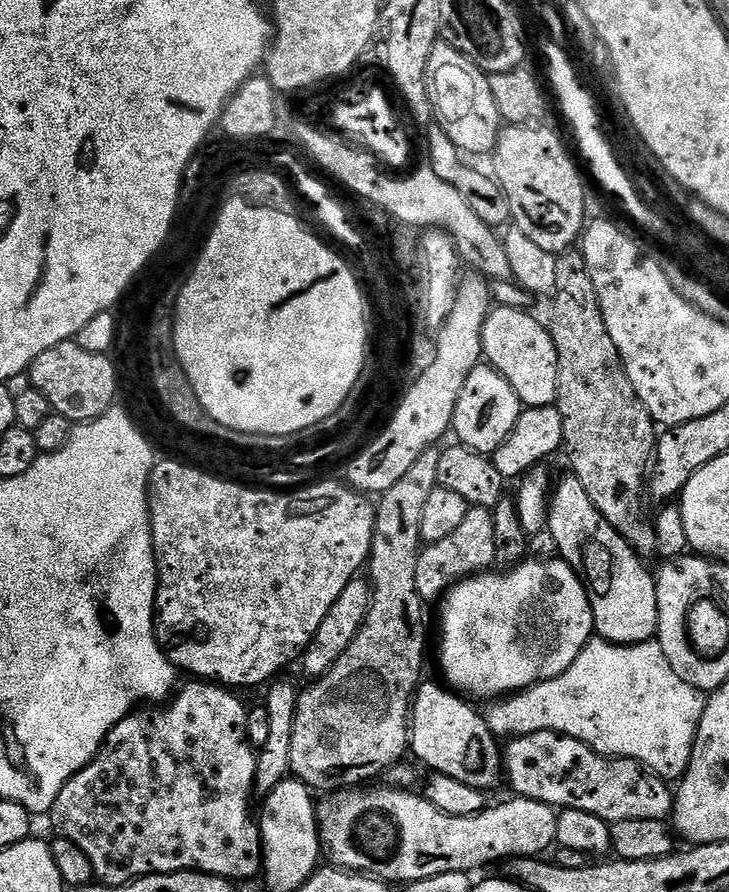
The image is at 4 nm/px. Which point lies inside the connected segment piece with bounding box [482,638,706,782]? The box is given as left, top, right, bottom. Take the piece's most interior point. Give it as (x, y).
(623, 700)

